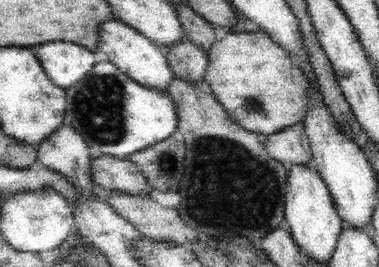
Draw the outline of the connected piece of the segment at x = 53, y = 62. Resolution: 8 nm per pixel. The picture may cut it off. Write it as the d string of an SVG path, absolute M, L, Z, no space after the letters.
M49 42L33 49L45 73L64 89L87 76L101 58L98 51L87 50L71 42Z

